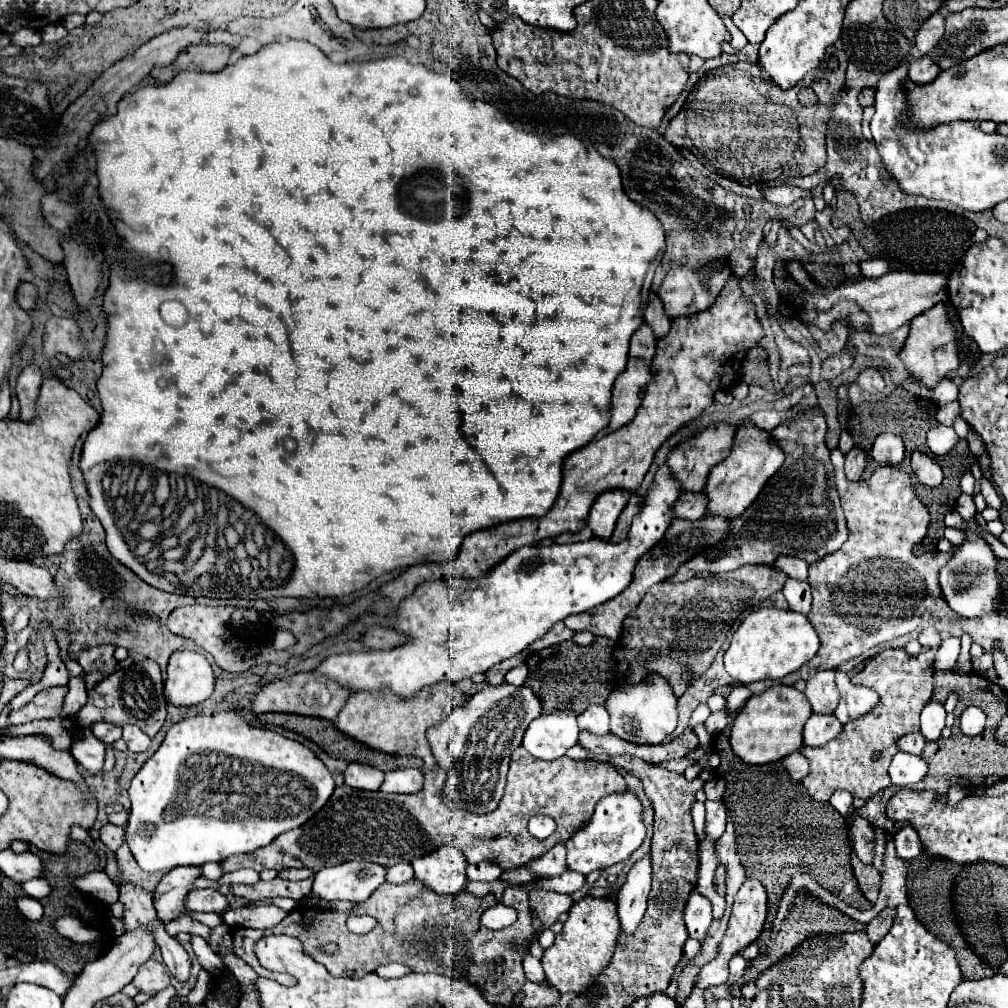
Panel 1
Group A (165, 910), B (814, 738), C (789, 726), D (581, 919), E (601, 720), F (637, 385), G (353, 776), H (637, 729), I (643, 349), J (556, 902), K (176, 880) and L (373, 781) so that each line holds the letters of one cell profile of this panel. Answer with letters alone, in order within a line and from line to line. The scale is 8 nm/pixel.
A K
B
C
D
E
F
G L
H
I
J

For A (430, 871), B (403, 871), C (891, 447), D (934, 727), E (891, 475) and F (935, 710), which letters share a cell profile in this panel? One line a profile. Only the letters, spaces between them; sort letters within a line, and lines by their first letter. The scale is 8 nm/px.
A
B
C
D F
E

